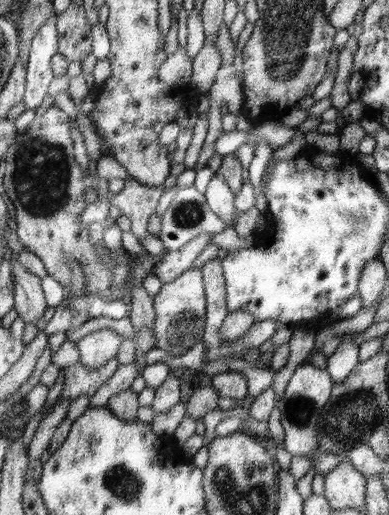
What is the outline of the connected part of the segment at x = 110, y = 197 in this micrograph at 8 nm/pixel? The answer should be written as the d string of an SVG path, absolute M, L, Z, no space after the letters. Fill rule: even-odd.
M89 157L90 172L97 176L97 194L99 199L107 199L111 206L117 206L123 216L131 220L131 231L141 242L143 236L149 234L148 222L149 216L155 214L155 207L163 192L175 189L176 179L169 176L161 186L147 186L141 184L133 177L127 177L124 181L124 187L119 194L110 194L108 190L108 181L98 176L96 170L96 161Z

